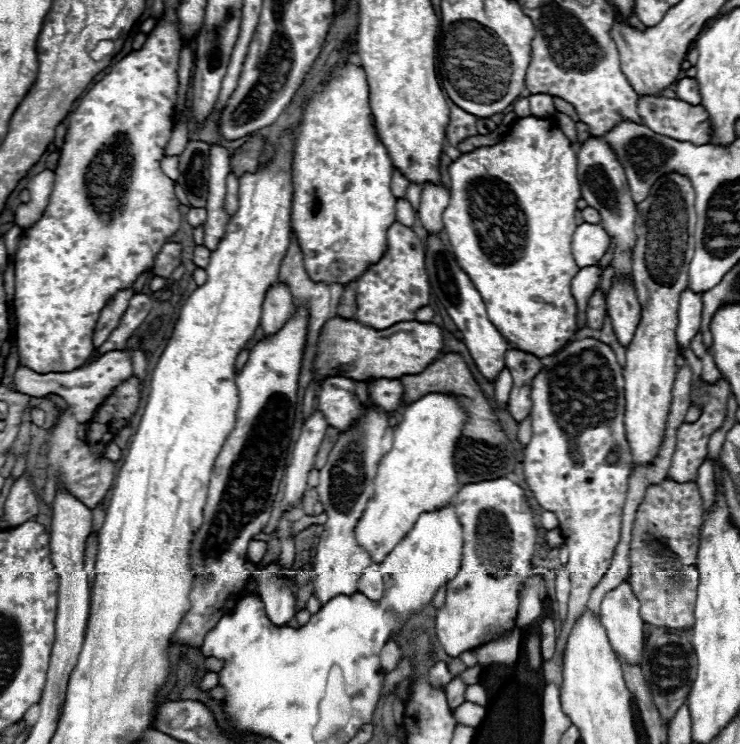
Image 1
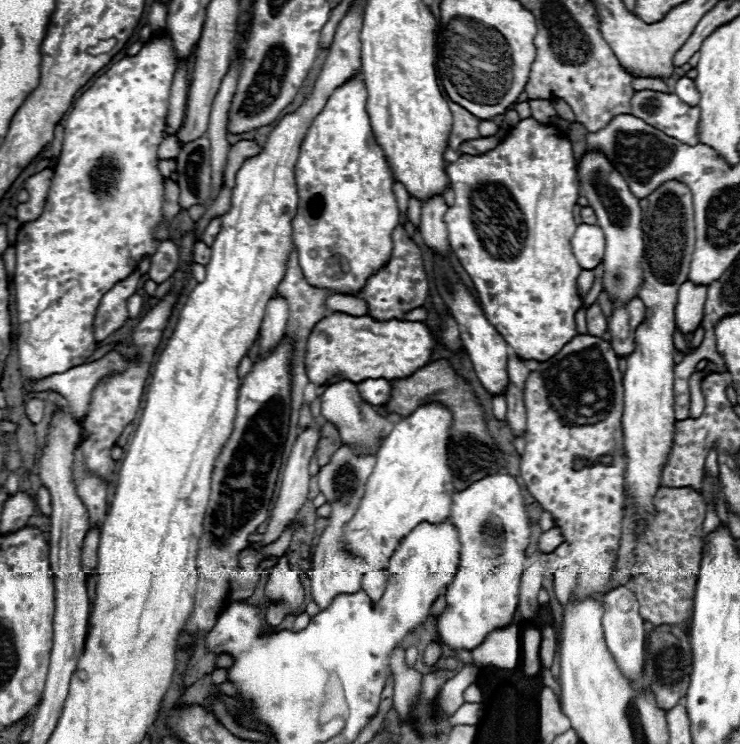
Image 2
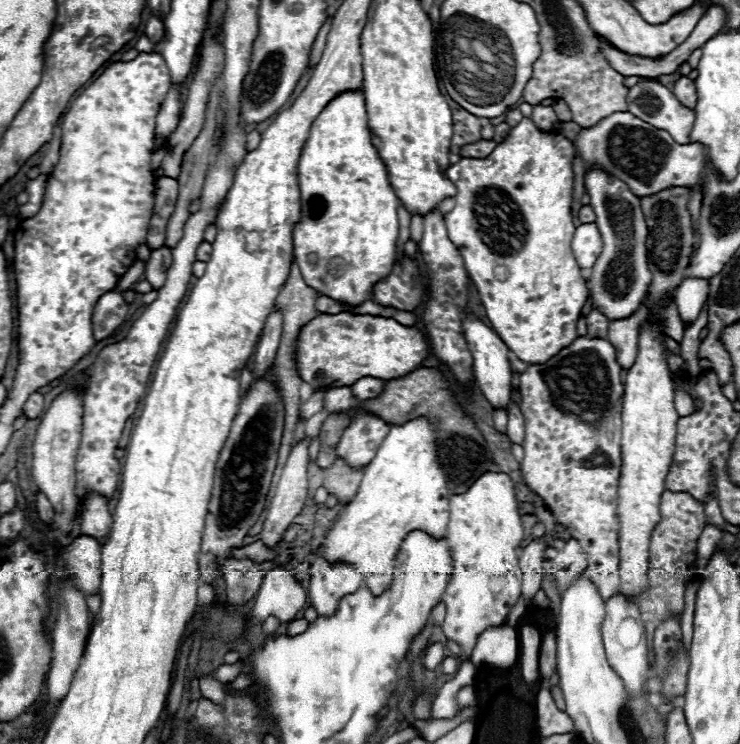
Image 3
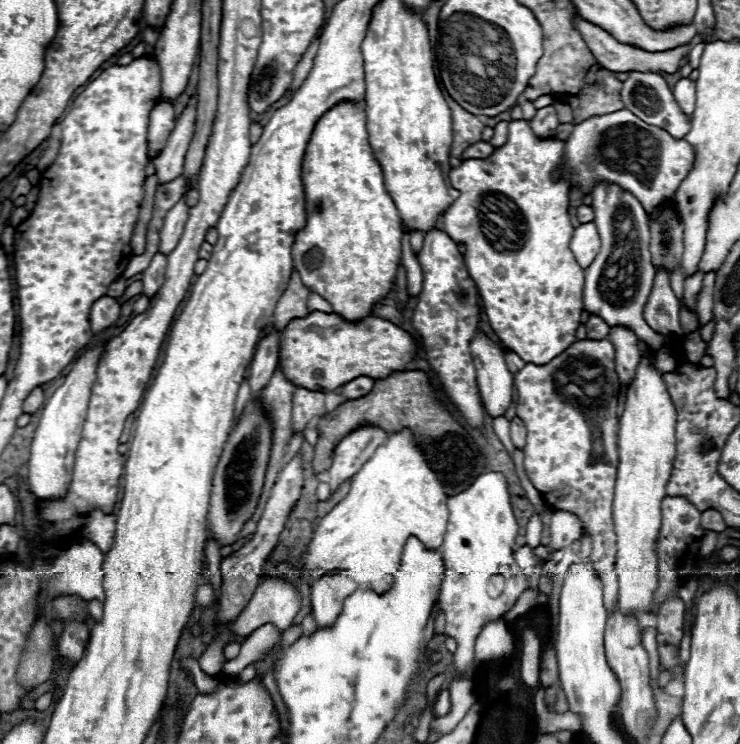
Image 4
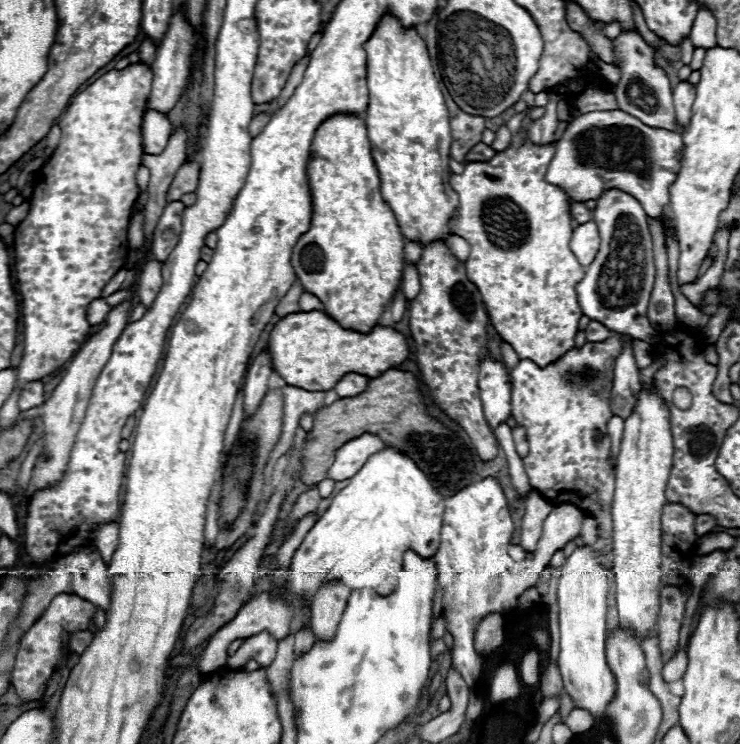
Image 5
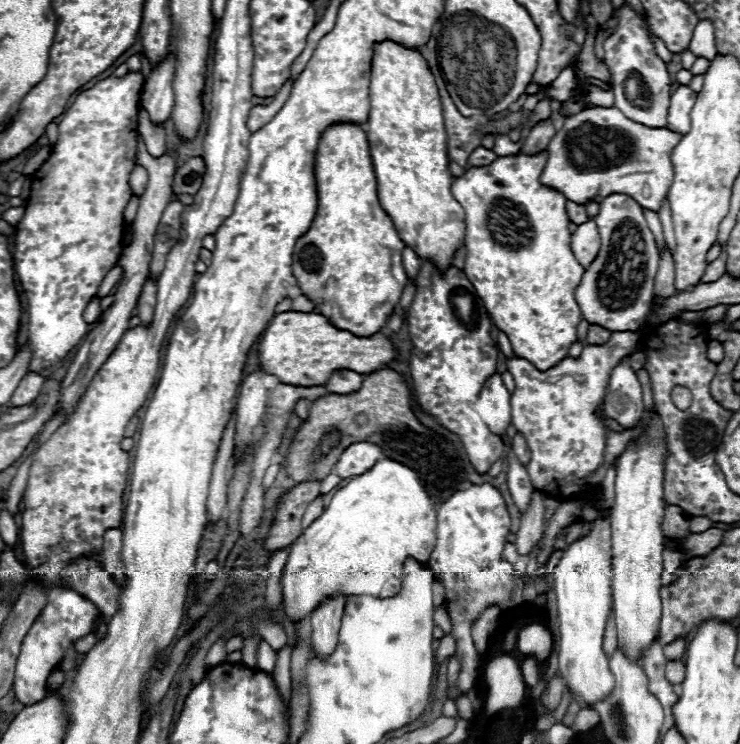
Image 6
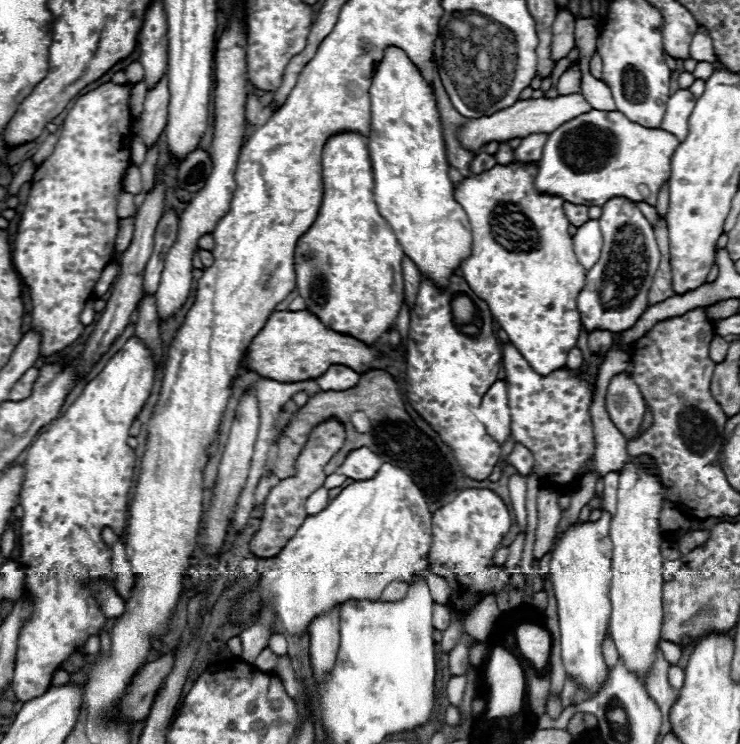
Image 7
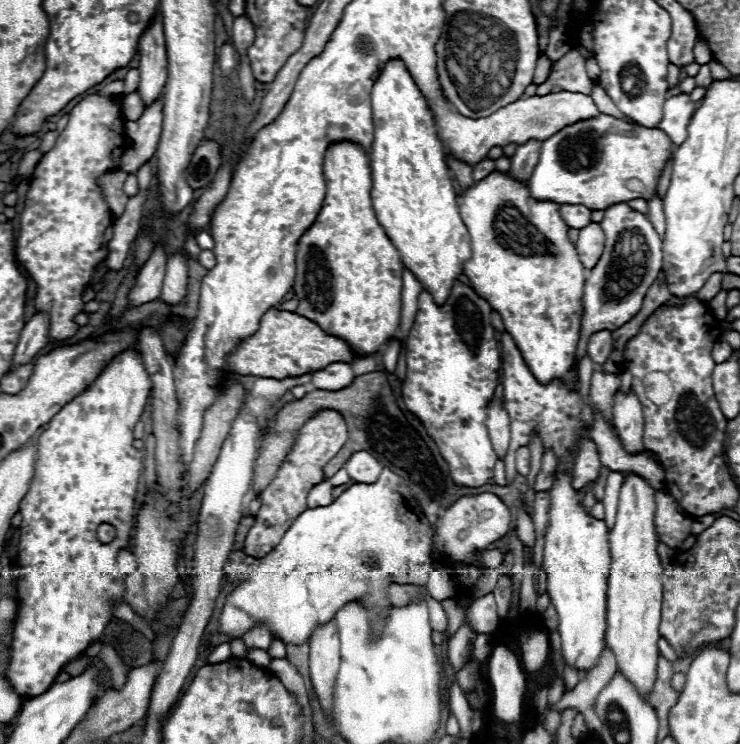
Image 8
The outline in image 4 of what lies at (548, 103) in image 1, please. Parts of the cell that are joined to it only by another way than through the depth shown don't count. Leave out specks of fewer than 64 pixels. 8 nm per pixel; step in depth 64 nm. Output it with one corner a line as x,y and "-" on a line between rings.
546,106
546,108
536,110
536,116
530,120
530,128
538,138
552,138
558,124
560,122
558,122
554,106

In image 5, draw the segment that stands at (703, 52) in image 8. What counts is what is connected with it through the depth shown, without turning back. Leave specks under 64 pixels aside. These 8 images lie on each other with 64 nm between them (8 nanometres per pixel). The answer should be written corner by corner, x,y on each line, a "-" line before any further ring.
700,8
700,12
696,14
690,40
694,48
710,50
716,46
716,18
708,10

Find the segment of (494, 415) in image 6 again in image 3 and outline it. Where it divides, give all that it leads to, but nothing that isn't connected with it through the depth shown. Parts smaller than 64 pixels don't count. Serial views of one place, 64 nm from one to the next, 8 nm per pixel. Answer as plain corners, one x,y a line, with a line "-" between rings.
470,316
464,320
464,336
468,342
468,350
472,352
474,358
474,376
478,382
478,388
482,390
484,398
492,404
492,408
506,408
510,402
510,388
512,388
512,374
510,374
510,364
508,364
508,346
500,340
500,336
484,326
480,320

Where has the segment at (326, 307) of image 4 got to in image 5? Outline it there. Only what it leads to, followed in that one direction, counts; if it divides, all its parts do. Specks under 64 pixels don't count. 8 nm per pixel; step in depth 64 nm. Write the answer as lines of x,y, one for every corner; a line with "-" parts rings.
304,292
304,296
300,296
300,310
302,310
302,312
310,312
310,310
324,310
324,306
322,306
322,302
320,302
316,296

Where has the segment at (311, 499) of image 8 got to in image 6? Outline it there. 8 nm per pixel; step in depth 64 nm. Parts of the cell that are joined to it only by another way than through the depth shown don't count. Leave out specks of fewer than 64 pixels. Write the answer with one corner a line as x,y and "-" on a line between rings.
320,494
316,500
312,500
312,504
308,504
308,508
306,508
306,512
304,512
304,518
302,518
302,530
312,522
312,520
316,520
320,514
322,514
322,510
324,510
324,494

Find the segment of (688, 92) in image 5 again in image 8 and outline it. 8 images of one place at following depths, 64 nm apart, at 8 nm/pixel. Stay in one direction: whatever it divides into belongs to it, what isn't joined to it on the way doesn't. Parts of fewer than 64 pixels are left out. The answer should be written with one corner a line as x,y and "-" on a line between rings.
688,94
672,96
664,102
664,116
662,116
658,128
662,132
666,132
666,136
676,146
680,146
686,140
686,132
688,132
692,114
694,114
694,102
690,100

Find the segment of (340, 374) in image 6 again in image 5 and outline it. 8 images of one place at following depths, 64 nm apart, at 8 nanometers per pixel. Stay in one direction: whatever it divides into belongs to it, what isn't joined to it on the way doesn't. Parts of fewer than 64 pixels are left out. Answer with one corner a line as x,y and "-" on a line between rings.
350,372
350,374
342,376
342,378
336,382
334,392
336,392
338,396
356,396
356,394
364,392
366,384
368,384
368,378
366,378
366,376
356,374
356,372

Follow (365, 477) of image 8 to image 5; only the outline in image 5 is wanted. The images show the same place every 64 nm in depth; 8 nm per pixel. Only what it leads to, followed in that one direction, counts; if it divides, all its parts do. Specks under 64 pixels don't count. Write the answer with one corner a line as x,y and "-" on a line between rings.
364,434
360,438
346,442
342,448
338,448
334,464
328,470
328,476
334,478
336,482
352,478
368,462
368,458
380,452
382,448
384,448
382,440
372,434

